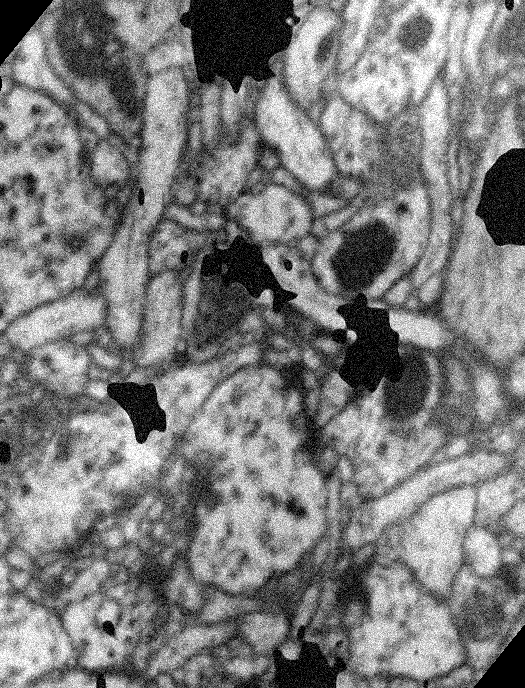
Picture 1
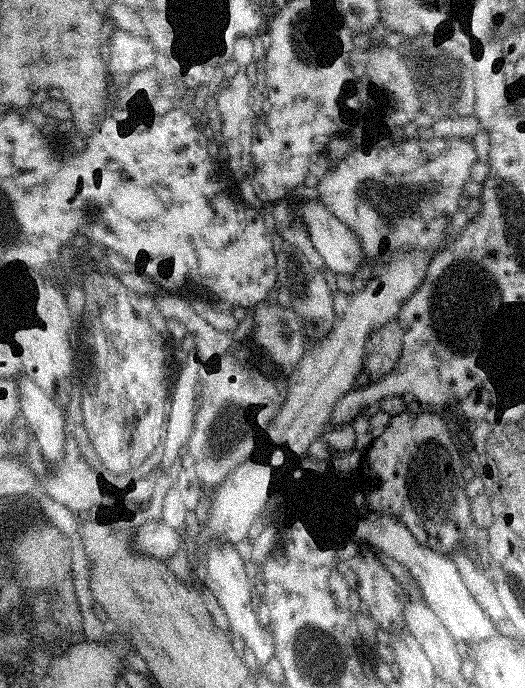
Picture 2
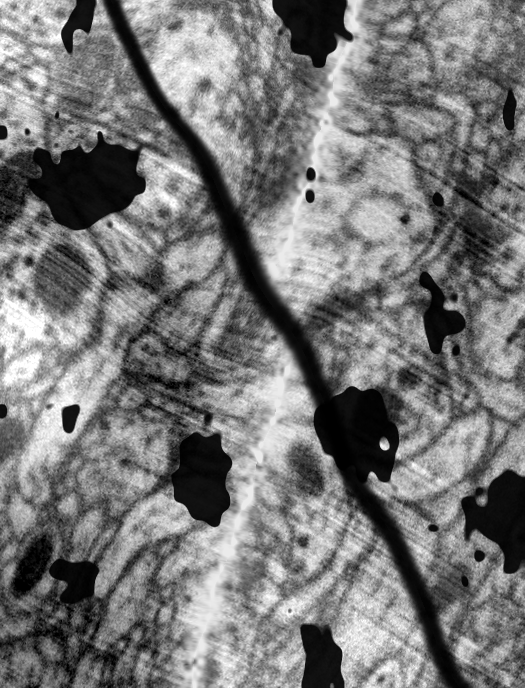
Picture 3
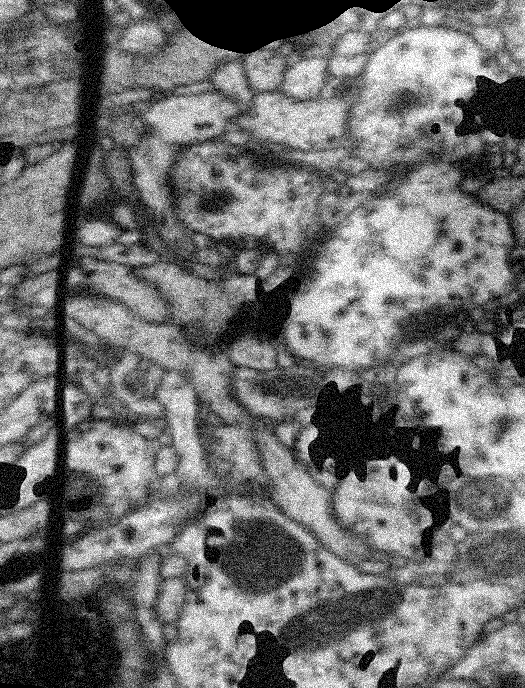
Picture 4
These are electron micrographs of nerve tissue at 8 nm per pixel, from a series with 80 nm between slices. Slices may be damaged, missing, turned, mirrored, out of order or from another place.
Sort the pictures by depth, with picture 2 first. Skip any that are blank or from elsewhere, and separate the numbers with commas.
2, 4, 3, 1

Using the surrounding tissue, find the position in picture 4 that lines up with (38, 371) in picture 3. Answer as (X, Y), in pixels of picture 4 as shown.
(174, 566)

